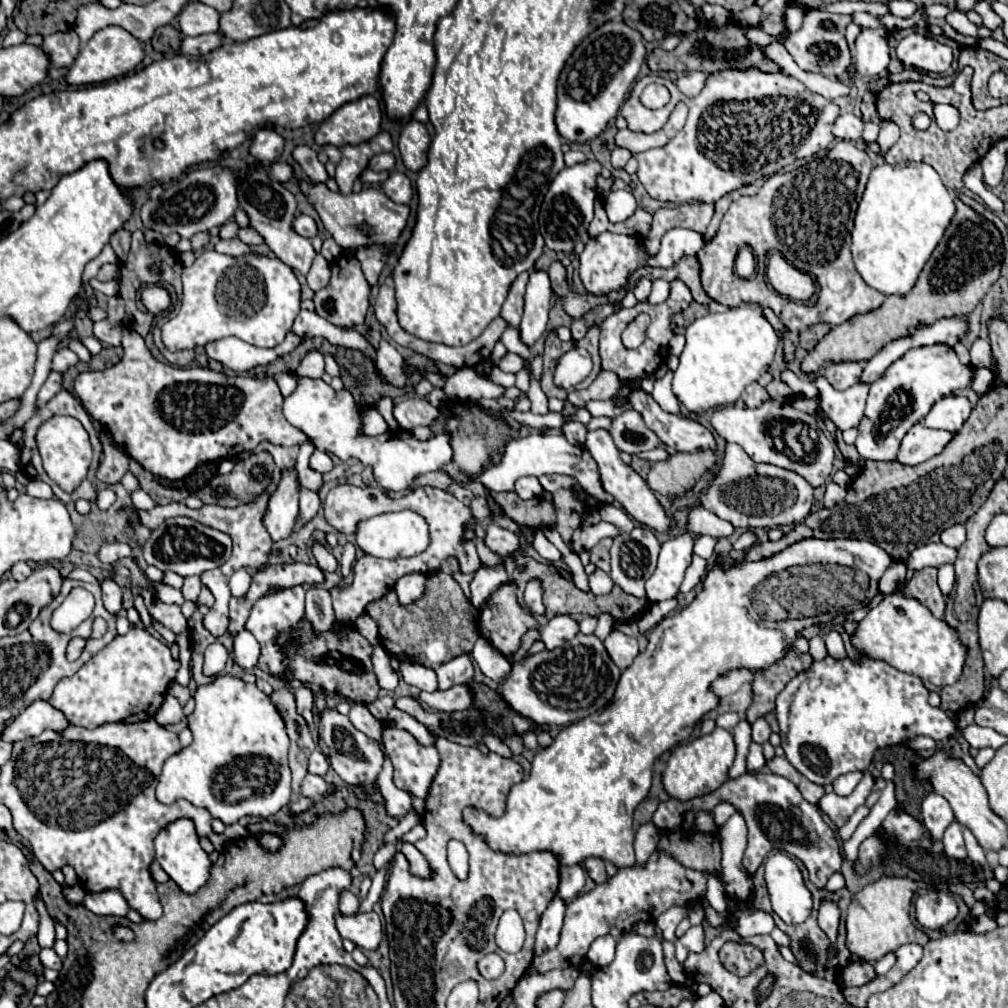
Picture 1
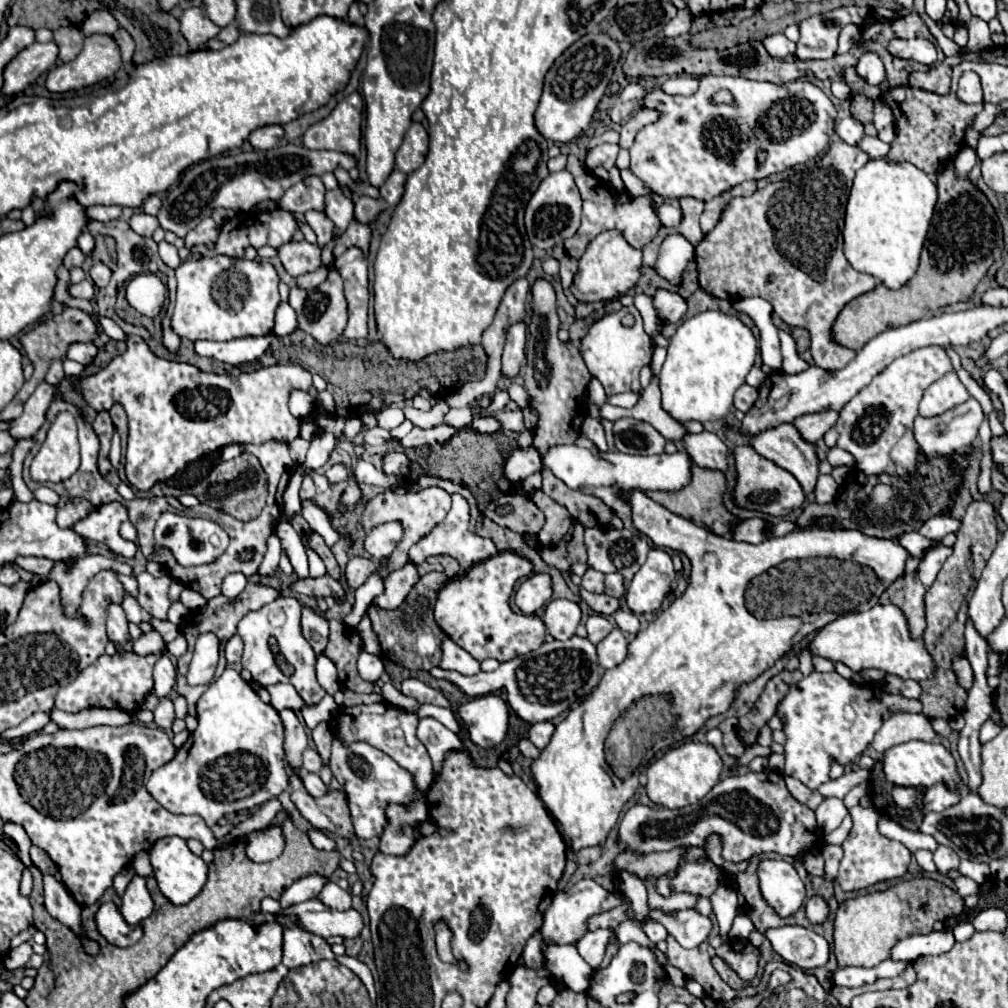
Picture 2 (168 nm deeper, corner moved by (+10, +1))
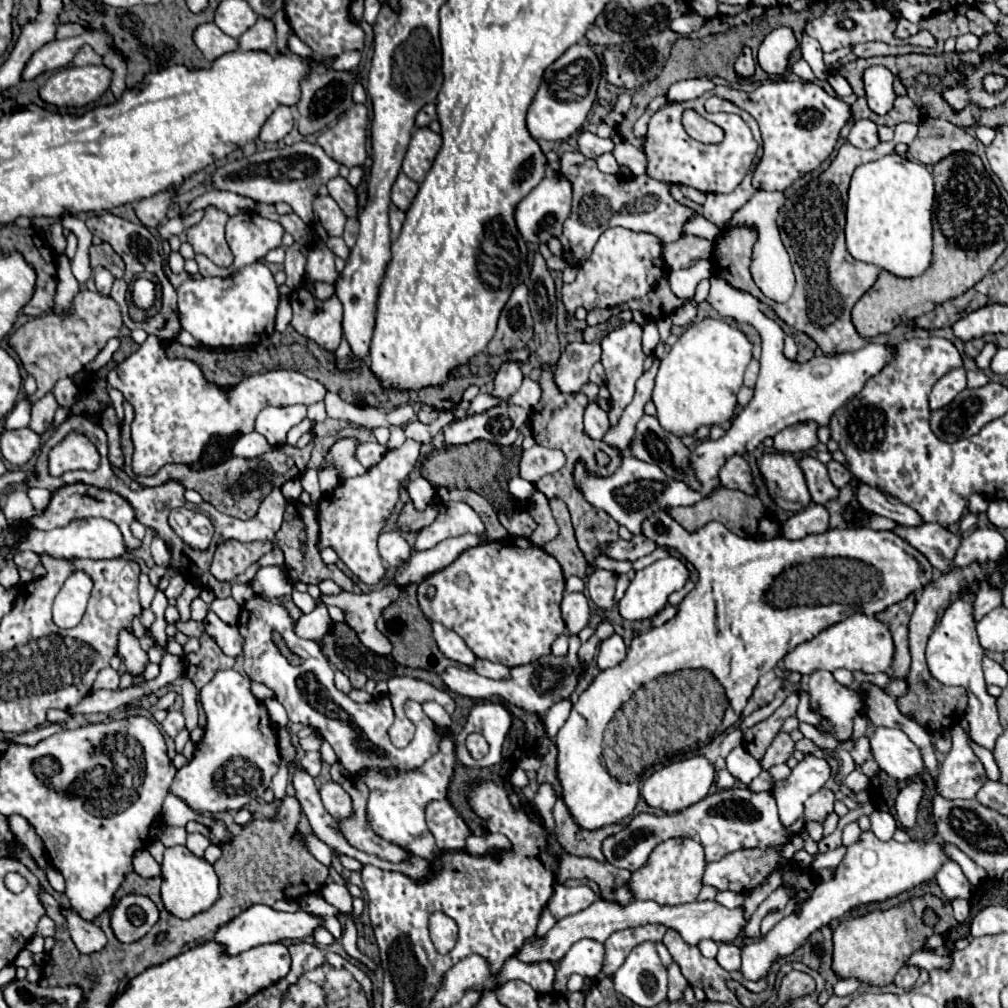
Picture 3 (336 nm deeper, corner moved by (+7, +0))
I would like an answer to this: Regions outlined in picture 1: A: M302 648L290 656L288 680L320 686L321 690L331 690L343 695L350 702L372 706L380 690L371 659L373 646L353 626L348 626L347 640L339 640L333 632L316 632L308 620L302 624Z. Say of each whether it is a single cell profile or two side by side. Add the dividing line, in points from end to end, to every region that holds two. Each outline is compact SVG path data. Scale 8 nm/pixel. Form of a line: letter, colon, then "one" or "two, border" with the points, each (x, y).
A: one

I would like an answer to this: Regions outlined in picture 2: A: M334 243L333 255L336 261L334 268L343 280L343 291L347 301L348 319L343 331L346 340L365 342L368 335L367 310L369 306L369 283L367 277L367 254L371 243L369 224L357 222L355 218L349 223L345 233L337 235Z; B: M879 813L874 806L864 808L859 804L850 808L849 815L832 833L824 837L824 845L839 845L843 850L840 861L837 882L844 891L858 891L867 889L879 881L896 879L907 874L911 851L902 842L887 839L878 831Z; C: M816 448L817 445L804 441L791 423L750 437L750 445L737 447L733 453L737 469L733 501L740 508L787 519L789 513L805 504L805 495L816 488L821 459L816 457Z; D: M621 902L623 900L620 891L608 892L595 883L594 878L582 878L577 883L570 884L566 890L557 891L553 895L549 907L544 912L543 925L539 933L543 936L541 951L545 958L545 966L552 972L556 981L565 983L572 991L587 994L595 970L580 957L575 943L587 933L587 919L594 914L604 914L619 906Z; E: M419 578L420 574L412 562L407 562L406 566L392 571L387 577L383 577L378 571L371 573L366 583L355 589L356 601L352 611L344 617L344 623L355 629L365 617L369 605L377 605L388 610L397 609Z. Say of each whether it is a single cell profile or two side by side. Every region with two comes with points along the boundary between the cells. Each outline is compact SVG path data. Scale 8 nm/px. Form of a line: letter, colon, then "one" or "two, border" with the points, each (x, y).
A: two, border (365, 255), (357, 246), (353, 245), (336, 257)
B: two, border (849, 814), (852, 824), (841, 846)
C: two, border (749, 445), (765, 458), (769, 458), (785, 468), (795, 478), (805, 494)
D: two, border (543, 939), (560, 944), (574, 944)
E: two, border (387, 577), (384, 581), (383, 591), (371, 601), (371, 604)

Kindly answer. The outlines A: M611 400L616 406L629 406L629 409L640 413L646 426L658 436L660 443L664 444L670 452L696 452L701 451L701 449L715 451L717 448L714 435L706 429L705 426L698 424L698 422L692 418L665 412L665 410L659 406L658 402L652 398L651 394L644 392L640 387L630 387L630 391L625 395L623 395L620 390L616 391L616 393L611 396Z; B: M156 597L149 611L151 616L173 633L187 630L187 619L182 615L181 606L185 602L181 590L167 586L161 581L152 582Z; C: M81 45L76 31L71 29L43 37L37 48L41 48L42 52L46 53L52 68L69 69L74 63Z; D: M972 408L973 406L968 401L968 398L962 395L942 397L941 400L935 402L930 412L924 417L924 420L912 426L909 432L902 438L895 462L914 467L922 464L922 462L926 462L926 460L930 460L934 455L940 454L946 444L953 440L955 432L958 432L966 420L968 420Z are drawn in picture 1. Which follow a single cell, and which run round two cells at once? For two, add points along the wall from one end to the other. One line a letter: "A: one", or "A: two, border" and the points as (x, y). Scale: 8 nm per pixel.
A: one
B: two, border (155, 598), (167, 603), (176, 603), (180, 607)
C: one
D: two, border (922, 422), (926, 427), (945, 429), (954, 433)

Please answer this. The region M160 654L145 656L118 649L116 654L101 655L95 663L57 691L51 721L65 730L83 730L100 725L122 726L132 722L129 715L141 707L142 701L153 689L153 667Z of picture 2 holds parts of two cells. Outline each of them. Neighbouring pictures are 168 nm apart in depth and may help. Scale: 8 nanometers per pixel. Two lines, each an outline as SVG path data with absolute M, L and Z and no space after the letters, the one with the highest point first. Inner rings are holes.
M118 649L116 654L101 655L95 663L76 676L68 685L57 691L55 708L68 713L78 713L90 707L107 707L131 713L141 707L142 701L153 689L153 667L160 654L145 656Z
M90 707L78 713L68 713L57 708L51 709L51 721L65 730L83 730L100 725L122 726L132 722L129 713L107 707Z

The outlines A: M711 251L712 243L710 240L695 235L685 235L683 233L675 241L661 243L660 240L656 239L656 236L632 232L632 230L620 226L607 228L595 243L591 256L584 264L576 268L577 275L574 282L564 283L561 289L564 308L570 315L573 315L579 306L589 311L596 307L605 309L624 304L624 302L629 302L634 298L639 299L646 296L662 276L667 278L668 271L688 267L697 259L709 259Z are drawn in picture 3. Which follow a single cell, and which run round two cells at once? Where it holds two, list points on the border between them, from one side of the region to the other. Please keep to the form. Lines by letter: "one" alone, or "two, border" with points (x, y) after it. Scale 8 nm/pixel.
A: two, border (662, 243), (660, 254), (663, 264), (668, 270)

